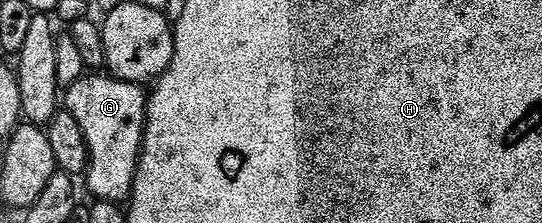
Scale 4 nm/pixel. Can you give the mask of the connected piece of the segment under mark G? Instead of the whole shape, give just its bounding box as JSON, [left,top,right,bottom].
[66,75,149,203]

